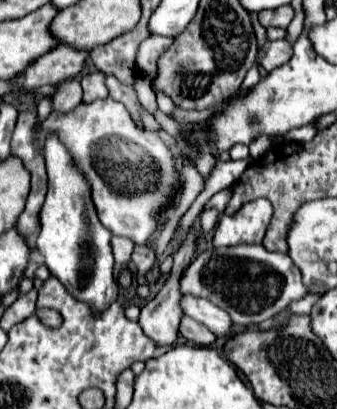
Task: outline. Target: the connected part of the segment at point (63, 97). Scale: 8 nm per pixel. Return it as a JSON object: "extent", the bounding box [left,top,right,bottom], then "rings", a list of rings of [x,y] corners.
{"extent":[51,80,81,112],"rings":[[[67,80],[57,86],[57,92],[51,96],[51,110],[69,112],[81,104],[81,86],[77,80]]]}

